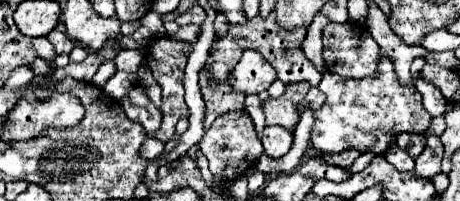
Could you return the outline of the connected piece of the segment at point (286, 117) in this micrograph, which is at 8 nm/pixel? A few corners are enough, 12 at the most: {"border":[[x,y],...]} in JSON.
{"border":[[293,83],[263,103],[267,125],[295,129],[309,83]]}

